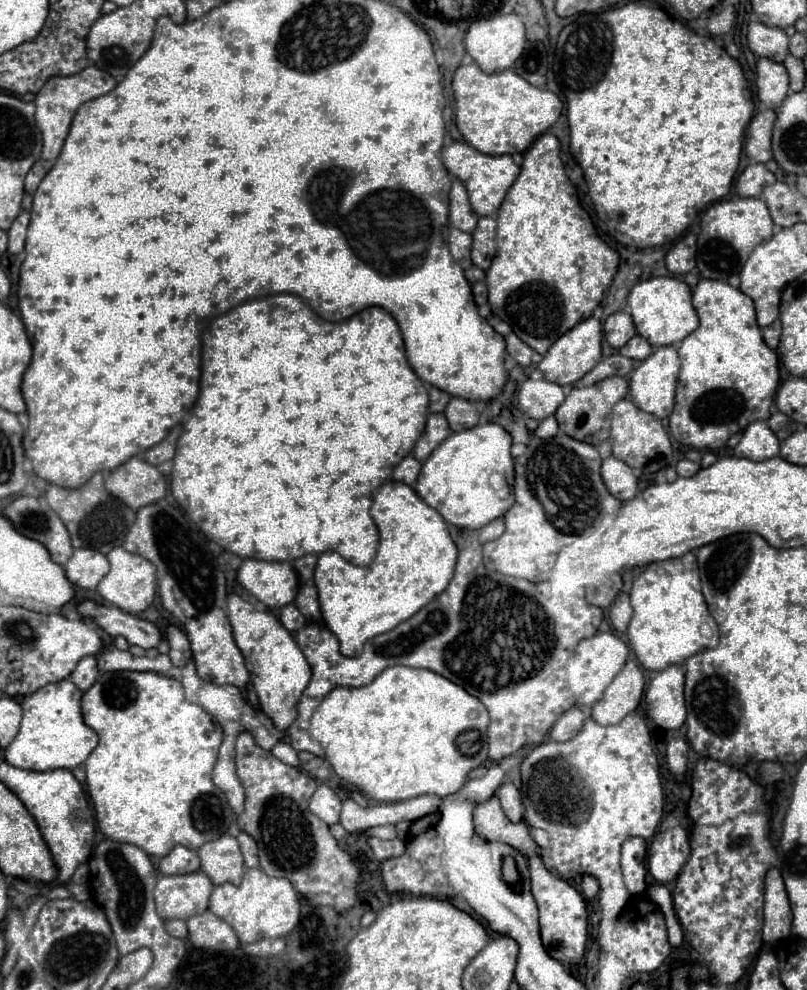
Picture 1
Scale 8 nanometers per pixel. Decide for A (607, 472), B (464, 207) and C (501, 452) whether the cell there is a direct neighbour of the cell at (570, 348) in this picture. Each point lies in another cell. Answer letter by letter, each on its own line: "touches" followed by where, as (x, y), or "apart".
A: apart
B: apart
C: apart

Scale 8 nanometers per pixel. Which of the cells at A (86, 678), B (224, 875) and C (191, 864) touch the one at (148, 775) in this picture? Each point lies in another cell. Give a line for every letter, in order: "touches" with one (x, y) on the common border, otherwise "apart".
A: touches (92, 683)
B: touches (211, 840)
C: touches (174, 846)

